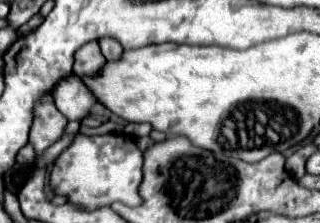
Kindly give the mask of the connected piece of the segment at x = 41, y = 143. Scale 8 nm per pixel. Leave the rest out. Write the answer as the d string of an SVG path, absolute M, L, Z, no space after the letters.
M47 97L47 101L43 101L43 105L39 105L37 109L35 125L29 137L29 143L33 145L37 159L43 155L47 147L51 147L57 139L61 139L61 135L65 133L65 125L67 125L65 115L55 107L53 97Z

